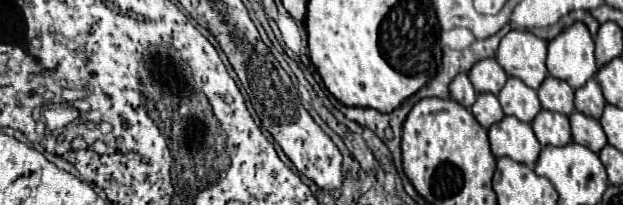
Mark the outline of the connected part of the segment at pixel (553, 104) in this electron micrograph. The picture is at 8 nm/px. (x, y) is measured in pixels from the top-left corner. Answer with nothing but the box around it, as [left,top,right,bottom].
[537,77,575,115]

